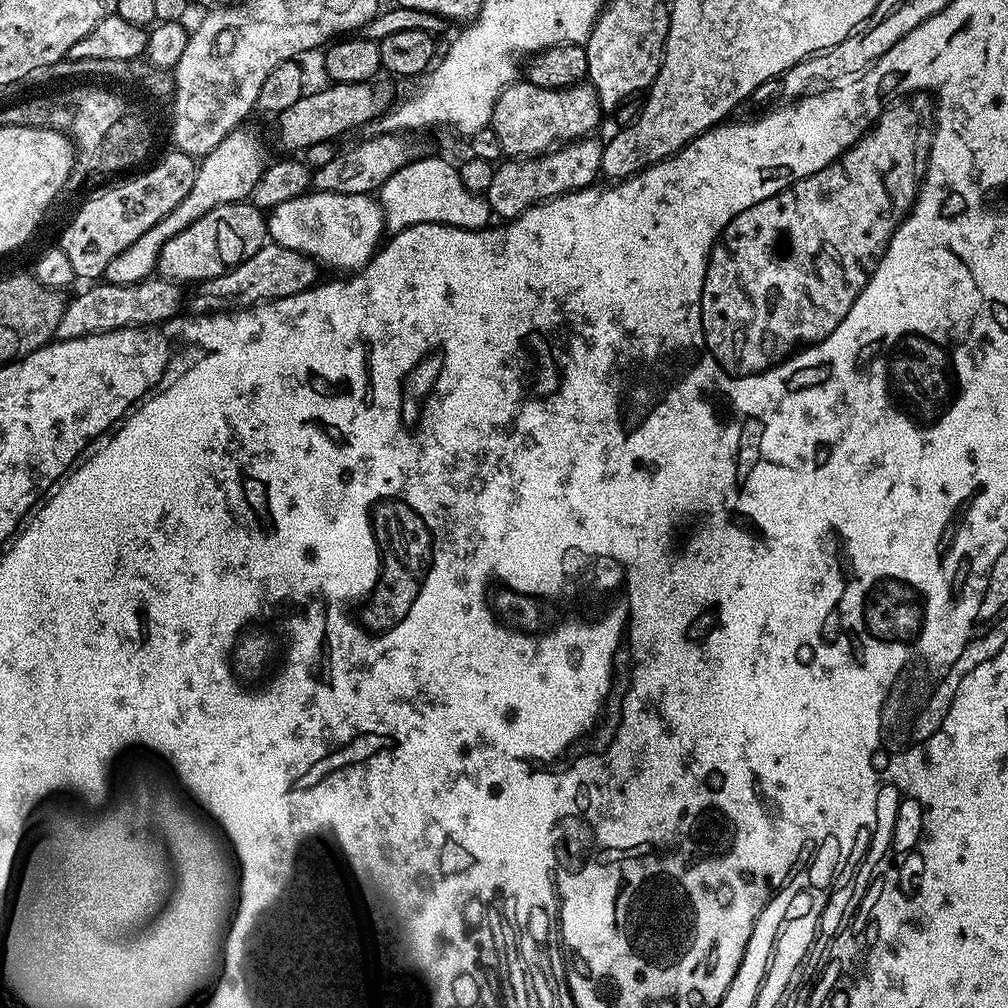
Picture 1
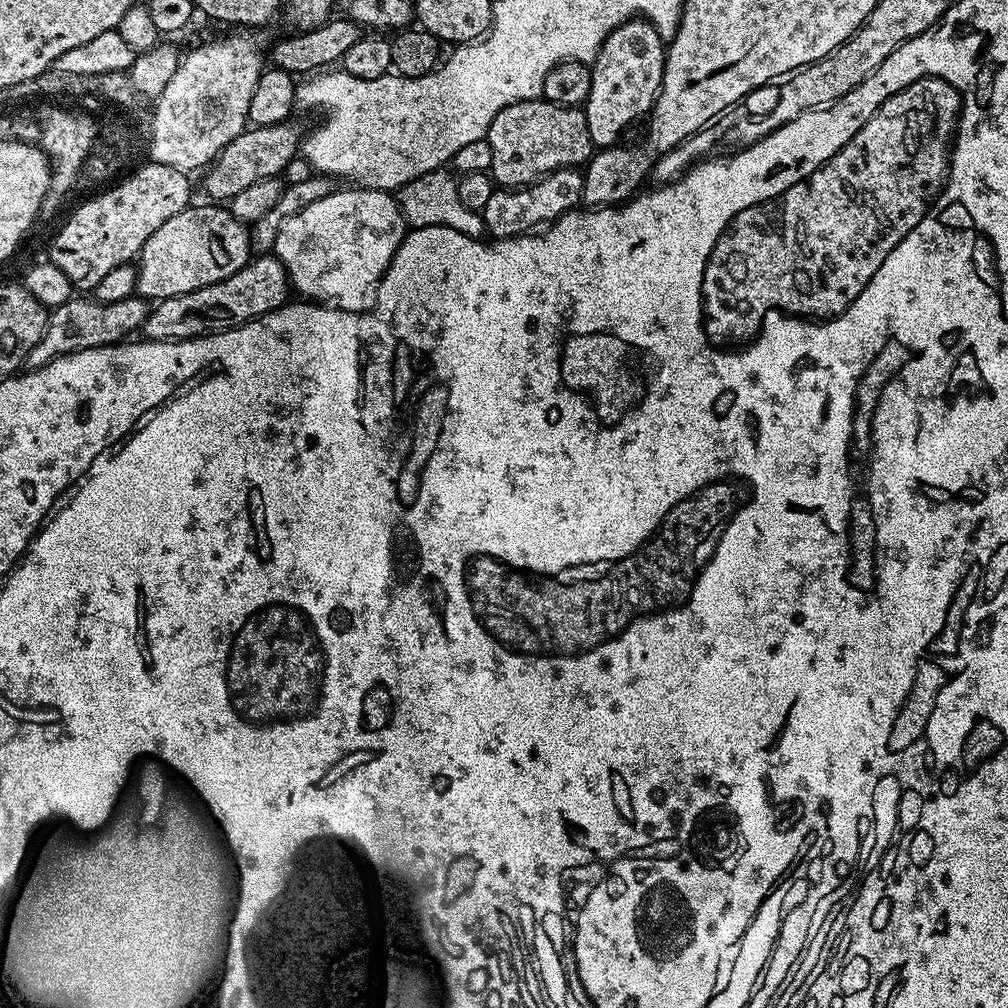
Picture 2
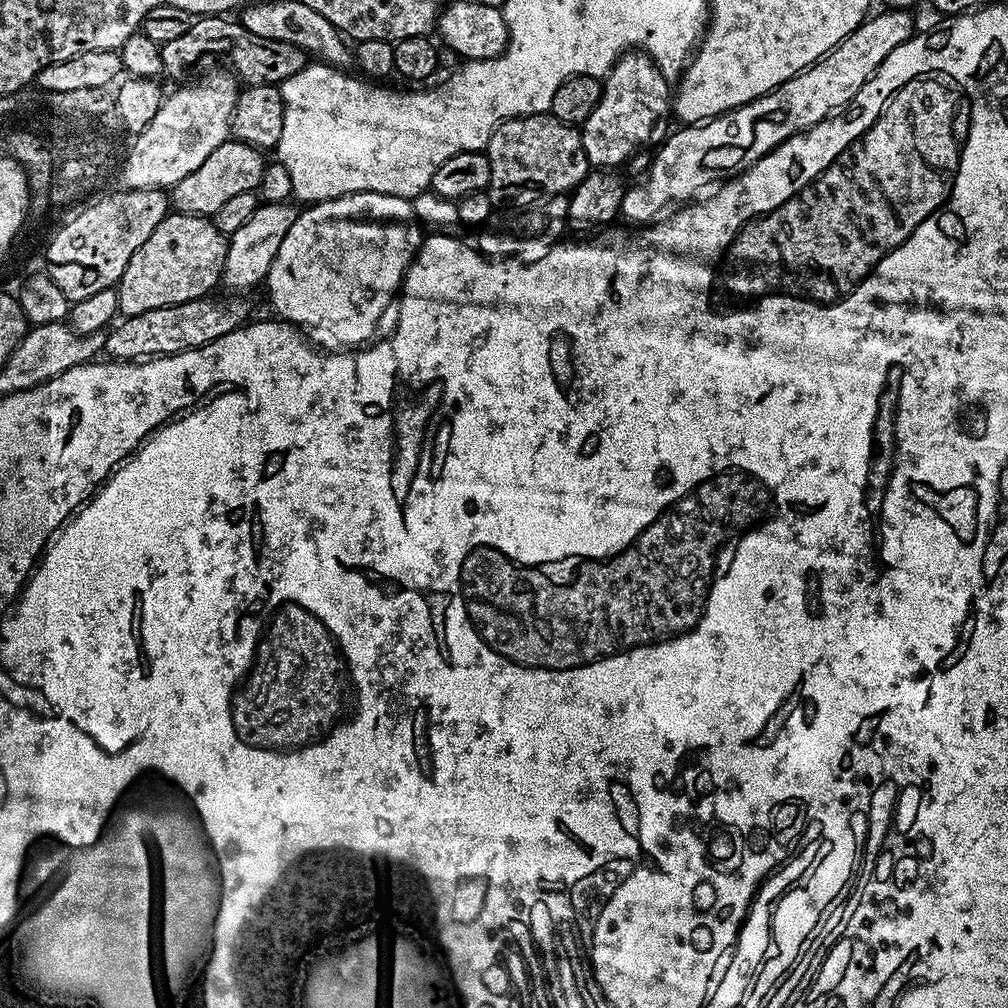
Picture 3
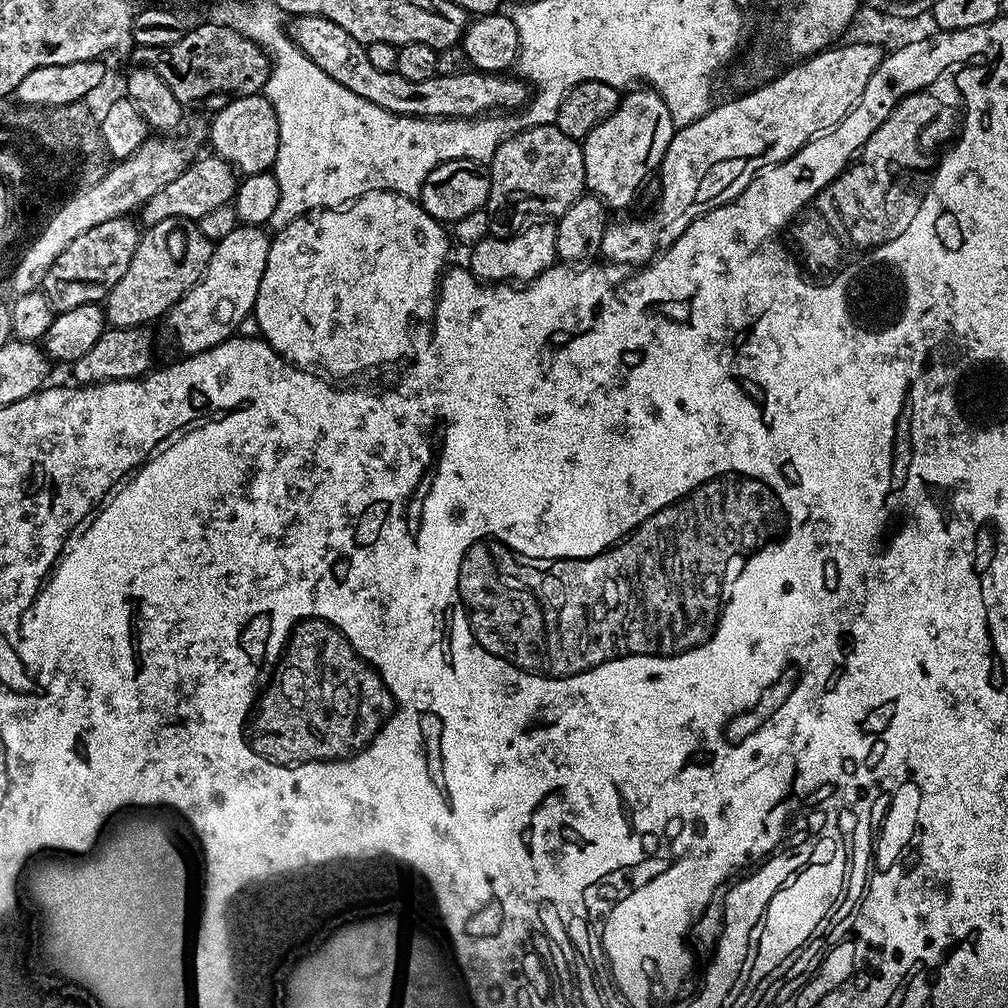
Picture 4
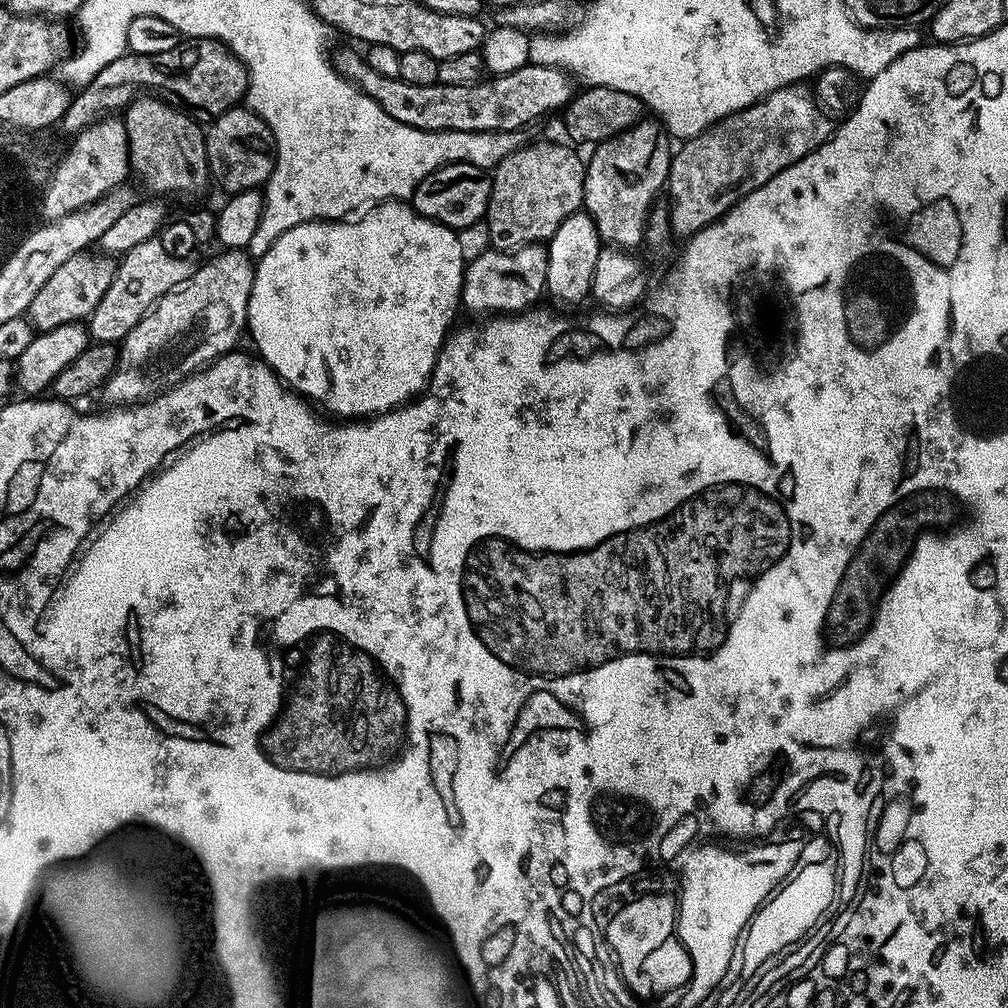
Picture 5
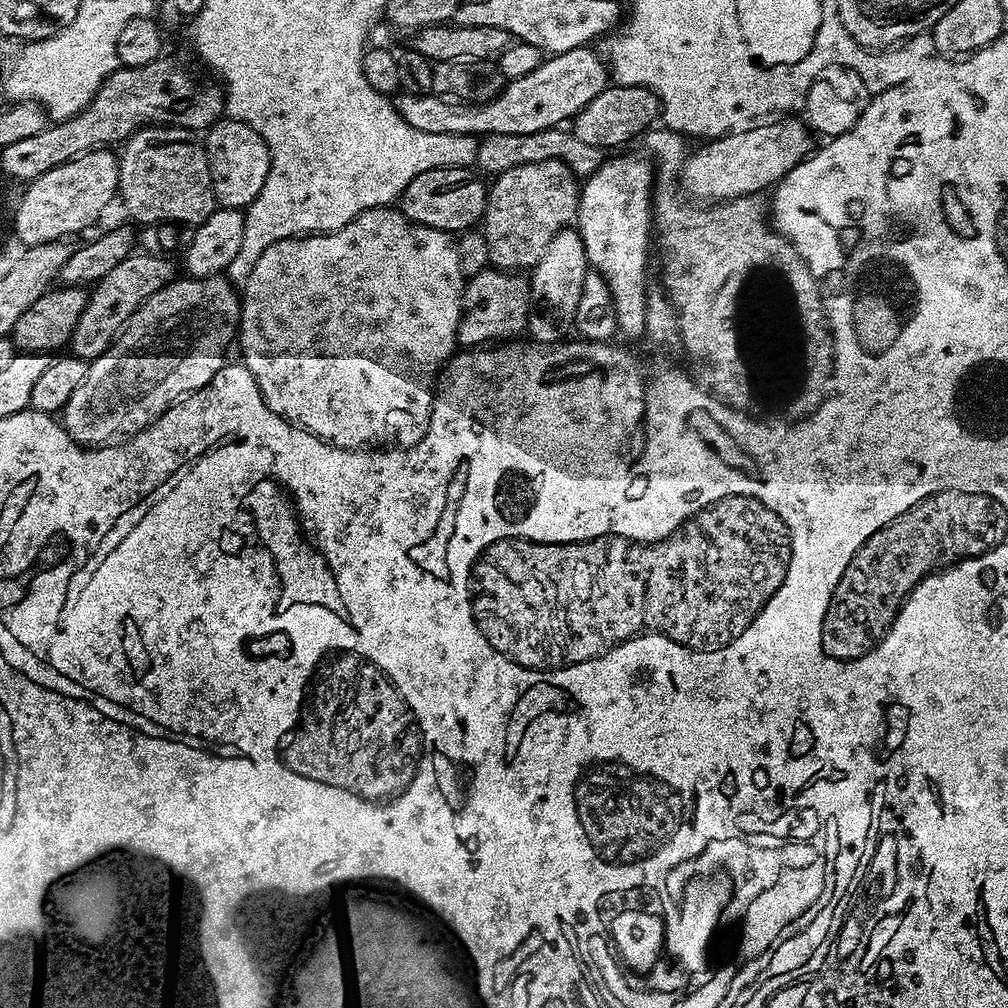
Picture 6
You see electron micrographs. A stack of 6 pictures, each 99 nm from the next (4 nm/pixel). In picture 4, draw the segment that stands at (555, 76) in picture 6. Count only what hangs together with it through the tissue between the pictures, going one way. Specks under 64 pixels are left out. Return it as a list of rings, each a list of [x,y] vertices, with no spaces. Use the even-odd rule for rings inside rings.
[[[294,16],[287,21],[288,37],[338,86],[346,86],[358,98],[366,98],[366,102],[374,102],[374,106],[382,106],[382,110],[390,110],[399,116],[426,116],[429,118],[471,118],[503,110],[515,114],[527,105],[530,99],[530,88],[523,79],[512,74],[489,74],[469,70],[457,76],[438,76],[425,78],[423,82],[410,82],[410,78],[402,78],[397,72],[377,70],[368,57],[365,45],[354,38],[354,34],[346,34],[338,22],[330,22],[330,18],[321,16]]]

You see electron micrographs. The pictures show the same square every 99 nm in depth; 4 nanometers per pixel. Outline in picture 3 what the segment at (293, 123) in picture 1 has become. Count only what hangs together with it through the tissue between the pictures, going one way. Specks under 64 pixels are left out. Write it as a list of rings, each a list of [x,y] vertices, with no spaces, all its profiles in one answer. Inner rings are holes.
[[[229,138],[224,141],[198,170],[186,174],[182,182],[178,182],[170,190],[170,204],[177,212],[185,212],[191,216],[215,217],[217,210],[238,194],[256,192],[260,186],[266,167],[265,153],[261,149],[243,144],[241,140]]]

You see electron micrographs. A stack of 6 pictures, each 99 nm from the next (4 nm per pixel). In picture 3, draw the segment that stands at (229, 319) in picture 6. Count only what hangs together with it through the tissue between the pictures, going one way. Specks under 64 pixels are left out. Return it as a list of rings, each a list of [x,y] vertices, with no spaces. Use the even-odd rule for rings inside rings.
[[[292,202],[261,203],[239,230],[231,232],[224,263],[223,287],[228,287],[228,290],[244,290],[240,288],[252,288],[255,284],[263,285],[267,281],[274,254],[278,254],[278,246],[282,246],[282,238],[286,238],[286,230],[290,230],[296,221],[298,208],[295,206]]]

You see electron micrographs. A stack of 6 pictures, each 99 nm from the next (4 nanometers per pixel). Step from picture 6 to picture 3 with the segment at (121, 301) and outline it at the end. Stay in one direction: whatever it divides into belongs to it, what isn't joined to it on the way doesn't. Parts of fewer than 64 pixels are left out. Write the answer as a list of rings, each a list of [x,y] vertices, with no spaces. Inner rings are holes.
[[[173,211],[157,228],[146,242],[130,258],[126,270],[122,274],[116,288],[120,312],[124,316],[146,314],[146,310],[158,310],[166,306],[174,306],[191,300],[202,300],[215,284],[221,283],[224,274],[224,263],[228,253],[228,236],[218,230],[215,219],[206,216],[191,216],[185,212]]]

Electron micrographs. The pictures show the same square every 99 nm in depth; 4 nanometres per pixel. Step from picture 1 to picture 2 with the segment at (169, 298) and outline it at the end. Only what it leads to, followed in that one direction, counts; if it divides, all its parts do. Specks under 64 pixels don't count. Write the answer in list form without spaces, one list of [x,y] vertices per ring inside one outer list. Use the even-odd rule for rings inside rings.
[[[76,294],[72,299],[62,302],[62,306],[51,309],[48,313],[48,325],[38,338],[38,346],[30,350],[26,361],[29,369],[41,368],[54,358],[65,356],[78,350],[90,350],[98,346],[121,343],[131,332],[139,333],[144,326],[144,320],[149,314],[149,301],[133,294],[118,302],[106,302],[89,298],[87,295]]]

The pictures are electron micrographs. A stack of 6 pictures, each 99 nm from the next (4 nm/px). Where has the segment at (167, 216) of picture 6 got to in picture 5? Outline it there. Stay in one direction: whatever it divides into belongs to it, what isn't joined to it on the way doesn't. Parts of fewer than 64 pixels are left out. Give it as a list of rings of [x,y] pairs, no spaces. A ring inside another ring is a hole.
[[[144,94],[123,109],[122,119],[128,134],[128,162],[131,171],[152,191],[149,193],[160,198],[196,196],[207,186],[208,180],[210,184],[206,132],[187,112],[181,112],[179,108],[155,95]]]

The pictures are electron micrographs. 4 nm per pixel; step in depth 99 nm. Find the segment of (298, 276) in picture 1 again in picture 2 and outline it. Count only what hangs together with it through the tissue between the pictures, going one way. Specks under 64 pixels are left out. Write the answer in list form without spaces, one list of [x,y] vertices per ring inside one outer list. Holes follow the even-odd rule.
[[[260,254],[249,259],[245,268],[230,274],[230,278],[222,278],[222,282],[159,301],[144,320],[142,332],[150,340],[193,340],[195,336],[225,332],[227,328],[237,328],[247,320],[264,316],[289,303],[288,292],[290,285],[284,263],[275,255]]]

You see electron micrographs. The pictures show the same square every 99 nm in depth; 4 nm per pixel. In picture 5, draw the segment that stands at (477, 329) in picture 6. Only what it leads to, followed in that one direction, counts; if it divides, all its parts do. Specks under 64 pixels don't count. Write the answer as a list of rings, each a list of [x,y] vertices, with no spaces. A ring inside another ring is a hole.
[[[543,243],[511,250],[489,250],[467,261],[464,288],[460,292],[463,311],[492,318],[497,314],[519,314],[535,305],[545,291],[548,250]]]

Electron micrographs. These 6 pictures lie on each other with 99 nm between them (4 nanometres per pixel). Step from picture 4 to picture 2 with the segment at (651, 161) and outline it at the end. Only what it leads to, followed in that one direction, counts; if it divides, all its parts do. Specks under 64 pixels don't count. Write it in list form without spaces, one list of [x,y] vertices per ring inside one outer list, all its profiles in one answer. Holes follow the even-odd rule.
[[[643,18],[619,24],[602,42],[590,65],[590,94],[582,105],[590,138],[597,149],[613,147],[621,139],[624,128],[643,121],[651,113],[664,77],[665,55],[666,41],[651,22]]]

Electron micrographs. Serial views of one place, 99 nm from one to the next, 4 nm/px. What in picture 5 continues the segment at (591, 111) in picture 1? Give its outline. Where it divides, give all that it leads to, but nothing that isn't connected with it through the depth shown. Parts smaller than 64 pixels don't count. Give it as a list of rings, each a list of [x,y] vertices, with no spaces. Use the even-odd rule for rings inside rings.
[[[548,140],[541,144],[529,142],[526,147],[514,150],[514,154],[502,158],[502,162],[491,173],[492,193],[486,221],[489,226],[489,242],[493,249],[511,250],[527,244],[547,242],[554,230],[558,230],[558,226],[562,226],[562,222],[566,222],[570,214],[581,211],[584,203],[586,164],[582,156],[580,160],[576,153],[579,151],[575,147],[564,144],[551,144]]]

